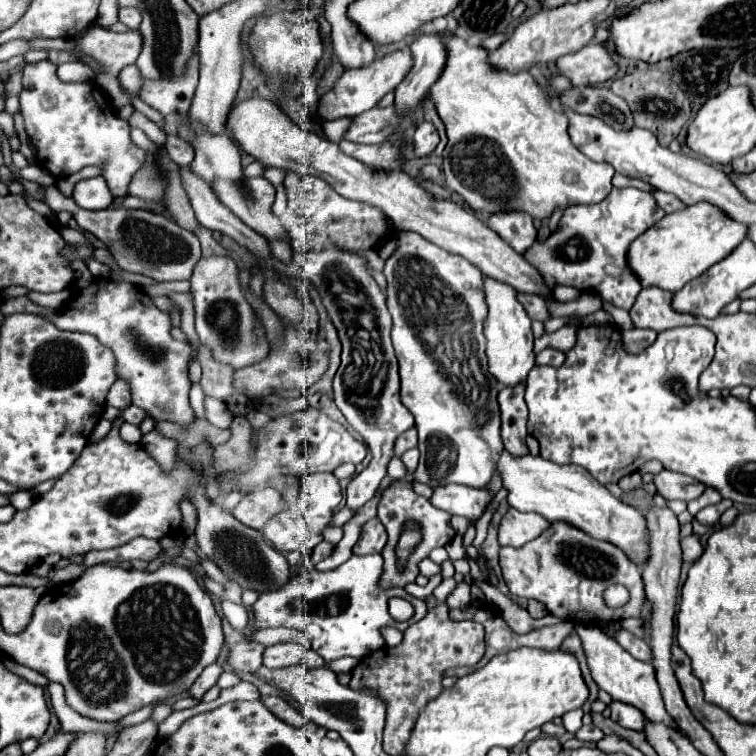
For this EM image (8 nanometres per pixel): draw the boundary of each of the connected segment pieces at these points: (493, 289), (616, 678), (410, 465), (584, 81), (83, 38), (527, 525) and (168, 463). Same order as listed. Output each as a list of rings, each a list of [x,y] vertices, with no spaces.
[[[483,276],[481,290],[485,294],[485,304],[487,304],[485,338],[487,338],[489,372],[499,380],[501,386],[515,386],[523,382],[527,378],[527,370],[535,366],[531,320],[523,310],[523,304],[517,300],[517,290],[513,286]]]
[[[575,626],[575,630],[577,630],[579,638],[583,640],[583,648],[587,654],[587,662],[589,662],[593,680],[597,682],[597,686],[601,690],[605,690],[613,700],[619,700],[619,702],[625,702],[625,704],[639,708],[649,722],[665,724],[673,730],[679,730],[675,720],[665,710],[665,704],[663,704],[663,698],[661,698],[661,692],[659,692],[651,664],[635,660],[615,640],[607,638],[597,626]]]
[[[407,450],[407,452],[401,456],[401,460],[403,460],[403,464],[407,466],[407,474],[409,474],[409,478],[411,478],[411,474],[413,474],[415,468],[417,468],[417,462],[419,462],[419,450]]]
[[[587,44],[587,46],[583,46],[581,50],[559,58],[555,64],[557,64],[559,74],[565,76],[565,78],[569,78],[573,86],[595,86],[595,84],[607,82],[607,80],[613,78],[615,72],[617,72],[617,64],[611,60],[609,52],[607,52],[601,44]]]
[[[93,24],[93,26],[89,26],[87,30],[83,30],[83,34],[77,38],[77,44],[79,44],[79,48],[81,48],[83,54],[93,56],[99,64],[105,66],[107,72],[105,72],[105,74],[97,74],[95,80],[97,80],[97,84],[99,84],[103,90],[107,90],[107,96],[113,100],[113,104],[115,104],[115,106],[129,104],[129,98],[123,96],[123,90],[121,90],[121,86],[119,86],[119,82],[117,82],[115,78],[117,78],[117,74],[119,74],[125,66],[133,64],[133,62],[137,60],[137,56],[141,54],[141,48],[143,48],[143,36],[141,36],[141,32],[139,32],[139,30],[127,30],[127,32],[117,34],[117,32],[111,32],[111,30],[107,30],[107,28],[101,28],[101,26]]]
[[[511,508],[499,526],[499,544],[521,548],[527,542],[539,538],[545,530],[549,530],[549,522],[535,512],[519,512]]]
[[[151,430],[141,438],[145,450],[159,462],[163,472],[171,472],[175,468],[175,442],[171,438],[163,438],[157,430]]]

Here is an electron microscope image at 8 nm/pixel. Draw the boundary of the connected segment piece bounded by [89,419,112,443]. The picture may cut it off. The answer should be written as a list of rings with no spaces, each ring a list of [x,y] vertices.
[[[101,419],[93,429],[93,432],[91,432],[91,436],[89,436],[89,441],[92,443],[96,443],[99,440],[103,439],[109,433],[111,427],[112,422]]]

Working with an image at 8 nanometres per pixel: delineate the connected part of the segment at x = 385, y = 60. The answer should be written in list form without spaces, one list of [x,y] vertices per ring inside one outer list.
[[[399,48],[393,50],[381,58],[377,58],[373,64],[359,68],[359,70],[345,70],[345,74],[341,76],[341,80],[337,82],[335,90],[325,94],[319,100],[319,114],[323,114],[325,120],[335,120],[341,116],[357,116],[363,114],[365,110],[371,110],[373,106],[377,106],[377,102],[391,90],[395,90],[395,86],[405,78],[405,74],[411,70],[413,66],[413,56],[409,54],[407,48]]]

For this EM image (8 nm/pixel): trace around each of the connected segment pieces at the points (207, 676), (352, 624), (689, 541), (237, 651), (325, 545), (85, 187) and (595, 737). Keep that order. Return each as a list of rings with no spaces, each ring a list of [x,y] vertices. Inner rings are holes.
[[[217,662],[209,664],[209,666],[201,672],[201,676],[195,680],[195,684],[191,686],[191,696],[193,696],[193,698],[201,698],[201,696],[217,682],[217,678],[219,678],[221,672],[223,672],[223,668],[221,668]]]
[[[371,554],[371,556],[351,556],[345,564],[329,572],[311,570],[307,574],[299,574],[287,586],[259,596],[259,600],[253,604],[255,628],[261,630],[261,628],[285,626],[285,628],[301,630],[309,634],[313,650],[325,662],[331,662],[343,656],[353,656],[361,660],[367,654],[379,648],[385,648],[381,628],[391,626],[405,632],[411,624],[419,622],[427,612],[425,602],[407,594],[405,590],[403,592],[379,590],[377,580],[381,574],[381,566],[383,566],[381,554]],[[393,596],[405,598],[413,604],[415,608],[413,618],[409,618],[407,622],[395,622],[389,616],[387,602]]]
[[[689,534],[685,538],[681,538],[681,550],[683,550],[683,562],[695,562],[701,554],[703,554],[703,544],[701,544],[701,536],[697,534]]]
[[[243,636],[241,642],[235,644],[235,648],[229,652],[229,664],[233,670],[247,670],[247,672],[255,672],[261,666],[261,654],[263,654],[265,646],[249,640],[247,636]]]
[[[321,542],[319,546],[315,546],[315,550],[313,550],[313,556],[311,556],[311,562],[313,564],[317,564],[317,562],[321,562],[323,558],[327,558],[329,554],[331,554],[331,550],[333,550],[333,546],[329,544],[329,542]]]
[[[97,176],[97,178],[79,180],[73,190],[73,200],[77,202],[77,206],[85,210],[101,210],[101,208],[109,208],[113,196],[107,188],[105,178]]]
[[[581,726],[579,730],[577,730],[577,734],[575,734],[579,740],[583,740],[583,742],[599,742],[601,738],[603,738],[603,732],[597,728],[597,726]]]

